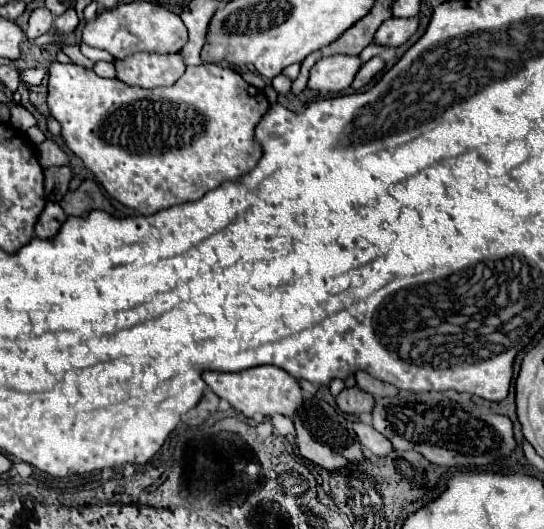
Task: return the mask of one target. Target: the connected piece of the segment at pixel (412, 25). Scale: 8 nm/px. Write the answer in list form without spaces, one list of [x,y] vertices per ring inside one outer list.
[[[391,17],[379,27],[379,33],[375,33],[375,43],[387,47],[399,47],[407,43],[409,37],[417,33],[417,29],[419,29],[419,17],[409,17],[409,19]]]

